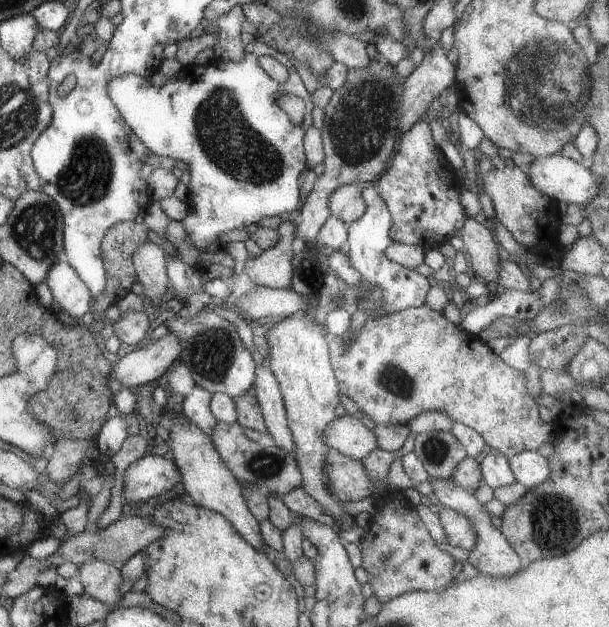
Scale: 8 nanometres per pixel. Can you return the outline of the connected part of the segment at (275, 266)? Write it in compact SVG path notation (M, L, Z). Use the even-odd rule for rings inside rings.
M290 220L283 221L277 229L278 243L245 263L245 272L256 284L280 289L291 284L293 276L291 261L294 255L292 241L297 237L296 224Z

